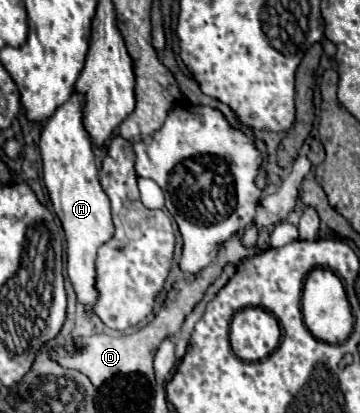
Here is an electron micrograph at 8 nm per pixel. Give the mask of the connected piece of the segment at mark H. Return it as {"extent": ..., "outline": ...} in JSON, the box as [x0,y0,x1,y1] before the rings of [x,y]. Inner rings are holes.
{"extent":[40,93,114,313],"outline":[[[72,93],[72,97],[56,109],[56,113],[44,123],[42,127],[42,139],[40,139],[40,151],[42,151],[42,161],[44,161],[44,183],[48,189],[48,195],[52,199],[52,207],[62,223],[62,229],[66,233],[66,255],[68,255],[68,277],[72,281],[72,287],[76,291],[78,303],[84,305],[88,313],[92,313],[98,291],[96,291],[96,255],[98,249],[112,239],[114,223],[110,217],[110,201],[106,193],[100,187],[98,181],[98,169],[94,163],[94,151],[92,151],[92,141],[82,125],[82,97],[78,93]]]}

